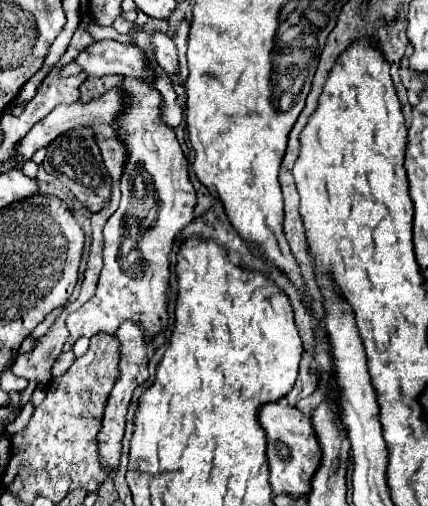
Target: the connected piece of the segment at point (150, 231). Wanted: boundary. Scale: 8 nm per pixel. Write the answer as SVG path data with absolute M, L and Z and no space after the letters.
M123 78L119 90L125 90L129 98L133 98L133 108L129 108L129 114L117 122L115 132L121 142L125 142L127 148L127 160L121 174L121 202L115 214L105 224L105 246L103 246L103 270L97 284L95 296L83 304L77 312L67 316L67 328L71 332L71 338L77 340L81 336L91 338L97 332L115 334L117 326L131 318L137 320L147 340L151 340L153 334L161 332L167 324L167 280L169 280L169 252L173 246L175 236L193 220L193 208L197 204L195 190L189 182L189 162L183 156L181 144L177 142L175 128L171 128L163 120L163 106L161 94L149 86L149 82L137 82L135 78Z

